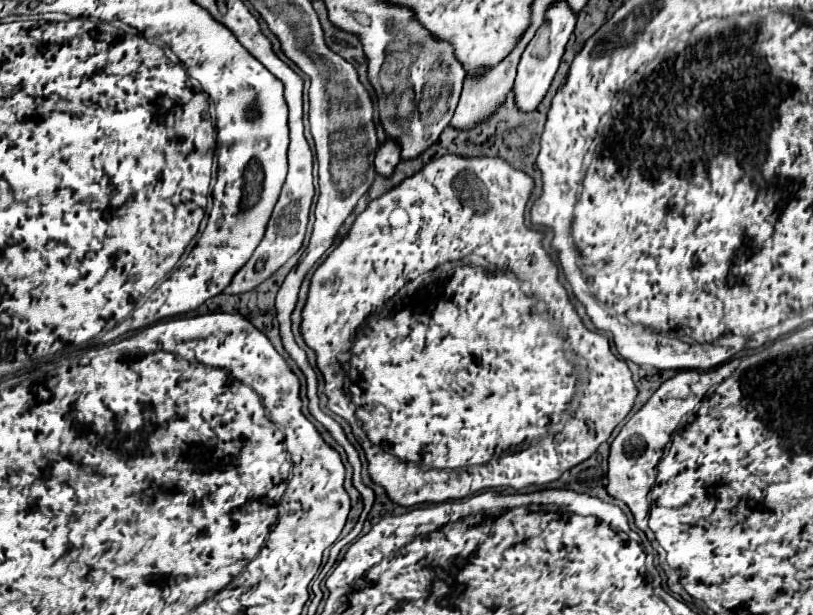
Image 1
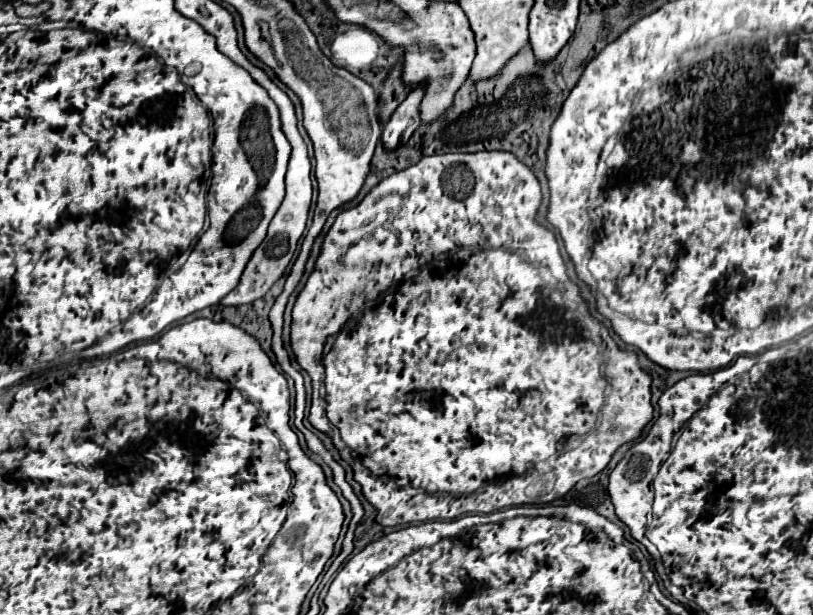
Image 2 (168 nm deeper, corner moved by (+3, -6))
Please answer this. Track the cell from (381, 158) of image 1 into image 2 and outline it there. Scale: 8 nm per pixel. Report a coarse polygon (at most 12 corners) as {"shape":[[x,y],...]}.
{"shape":[[419,86],[383,128],[385,150],[407,144],[419,128]]}

